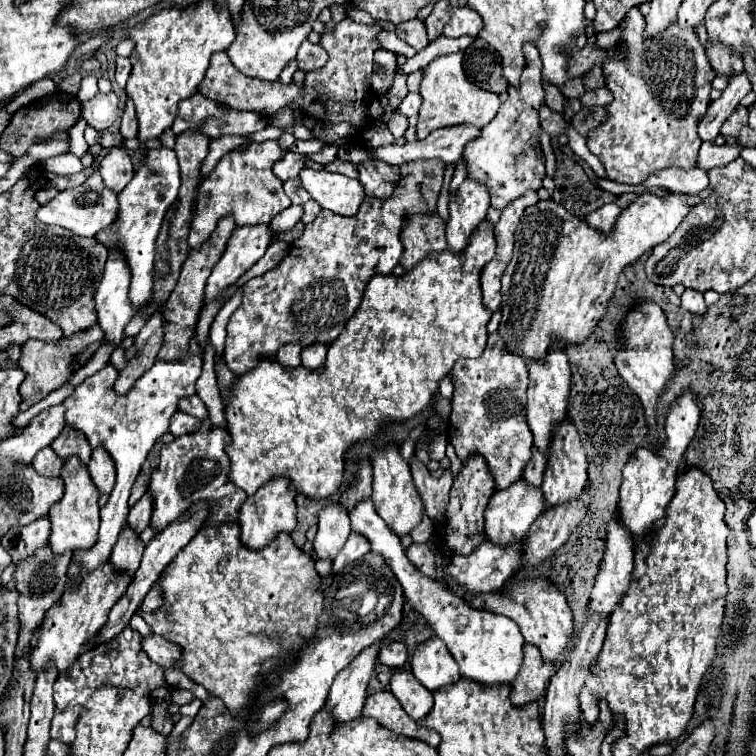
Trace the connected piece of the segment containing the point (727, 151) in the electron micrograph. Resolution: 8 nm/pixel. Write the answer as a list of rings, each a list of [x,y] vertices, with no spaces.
[[[703,142],[701,148],[699,148],[697,168],[711,170],[715,166],[727,166],[729,162],[733,162],[735,158],[739,158],[741,150],[743,150],[743,146],[739,142],[735,146],[731,146],[731,144],[717,146],[715,142]]]

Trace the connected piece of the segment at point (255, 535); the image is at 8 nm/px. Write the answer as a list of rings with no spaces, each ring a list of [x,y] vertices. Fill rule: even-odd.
[[[269,480],[263,488],[259,488],[253,496],[247,498],[247,502],[241,506],[241,516],[239,516],[239,526],[241,526],[241,542],[249,550],[261,550],[265,548],[271,540],[275,540],[275,534],[291,534],[297,520],[295,520],[295,492],[287,488],[287,480]]]

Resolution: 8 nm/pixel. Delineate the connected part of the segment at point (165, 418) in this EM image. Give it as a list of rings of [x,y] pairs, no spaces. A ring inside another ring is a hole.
[[[191,340],[191,348],[185,360],[179,362],[163,362],[157,360],[151,370],[147,370],[137,384],[129,390],[127,396],[117,396],[113,390],[113,382],[117,380],[117,370],[107,364],[97,374],[85,378],[83,384],[79,384],[73,394],[63,402],[65,408],[65,424],[83,432],[91,448],[105,448],[109,456],[115,462],[117,468],[117,484],[109,496],[109,502],[101,508],[101,528],[99,528],[99,542],[87,550],[87,552],[73,552],[69,572],[67,572],[67,584],[79,586],[81,572],[93,572],[101,564],[105,564],[111,556],[111,550],[119,538],[119,532],[127,524],[129,514],[129,494],[133,488],[133,482],[153,448],[153,444],[169,432],[171,416],[179,410],[179,400],[195,394],[195,380],[201,374],[201,352],[197,346],[197,340]]]

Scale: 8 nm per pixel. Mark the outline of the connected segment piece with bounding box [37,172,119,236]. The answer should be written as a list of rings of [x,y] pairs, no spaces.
[[[95,172],[93,176],[89,176],[81,186],[77,188],[69,188],[59,192],[51,202],[43,204],[37,210],[37,220],[43,224],[55,224],[55,226],[63,226],[71,232],[75,232],[77,236],[95,236],[99,230],[107,228],[117,214],[117,194],[111,192],[109,188],[103,186],[103,180],[99,176],[99,172]]]

